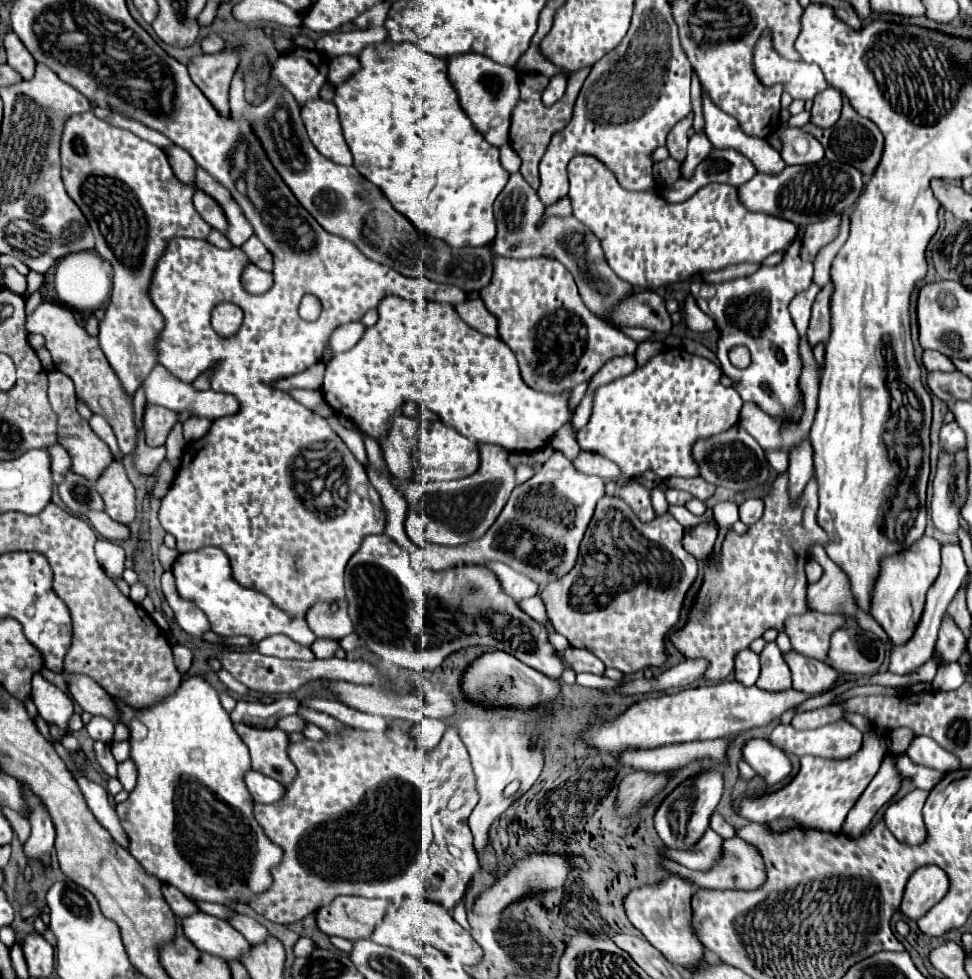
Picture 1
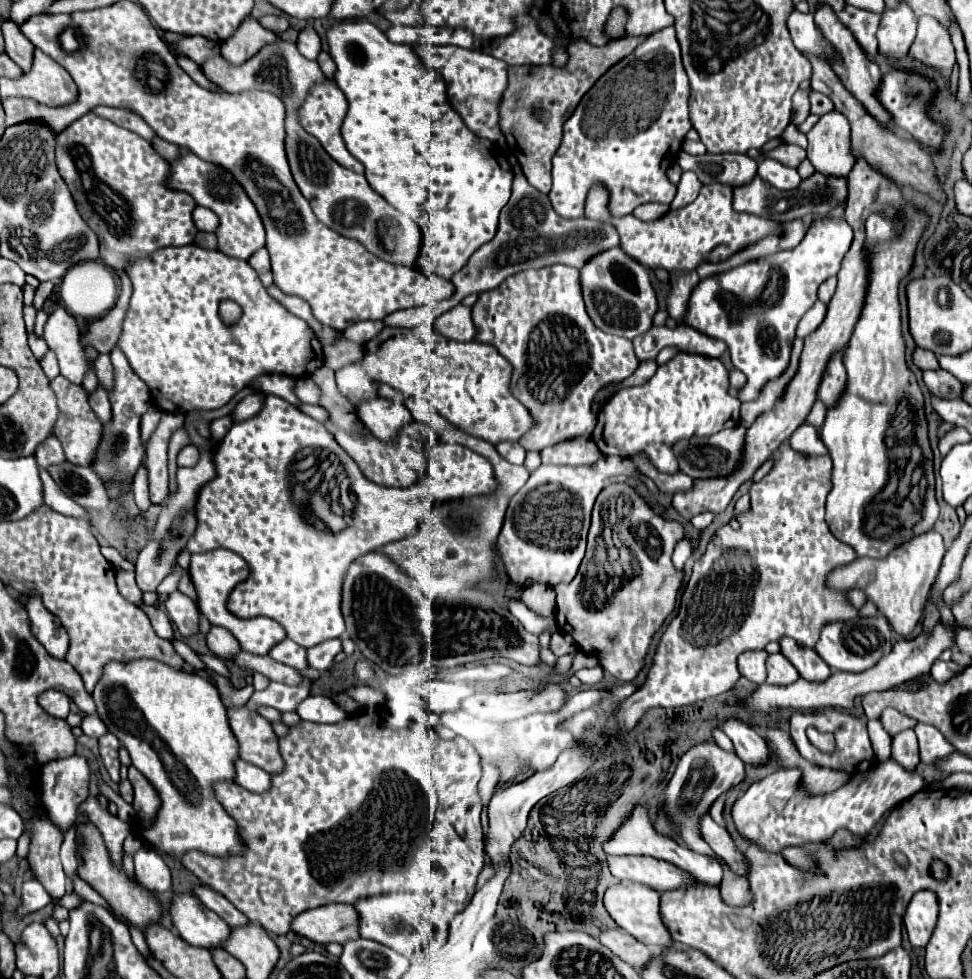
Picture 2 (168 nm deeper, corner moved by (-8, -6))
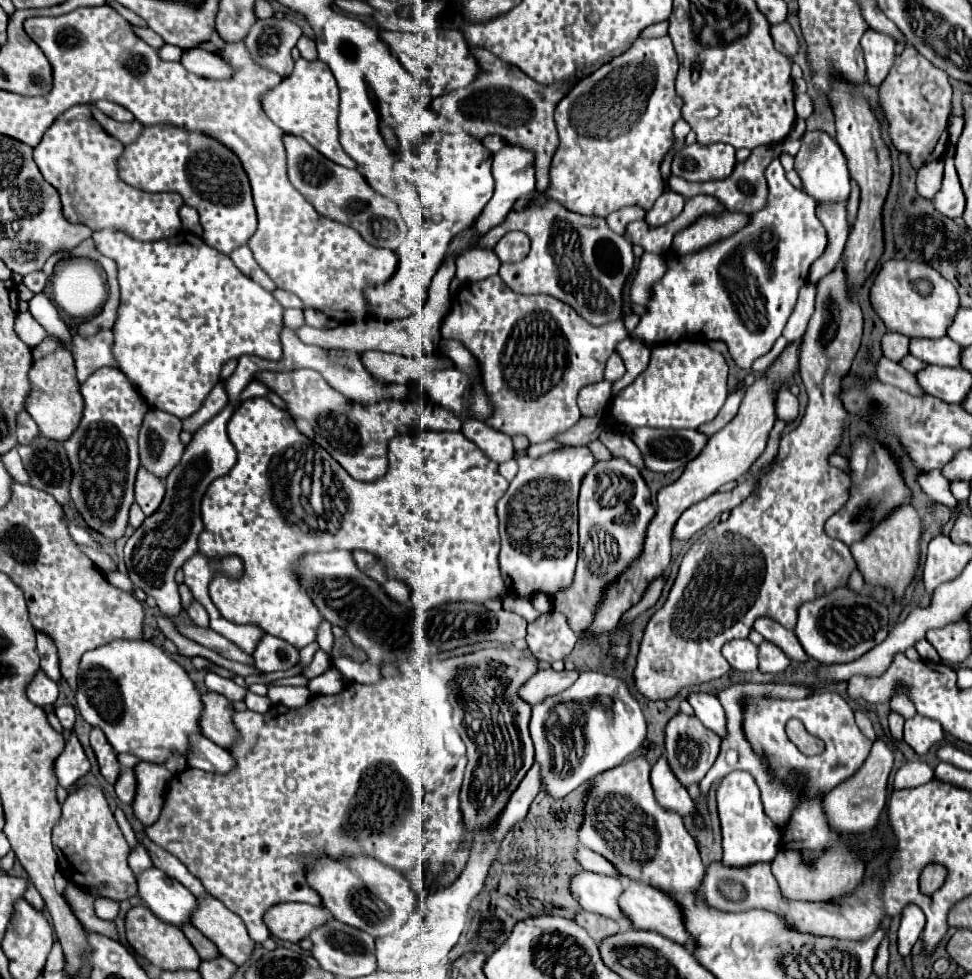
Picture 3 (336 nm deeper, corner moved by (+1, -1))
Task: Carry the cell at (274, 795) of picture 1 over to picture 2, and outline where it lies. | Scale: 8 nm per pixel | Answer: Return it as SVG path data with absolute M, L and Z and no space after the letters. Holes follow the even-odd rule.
M236 760L236 774L234 774L234 782L244 786L250 792L266 792L266 788L270 788L270 774L264 772L262 768L246 762L246 760Z

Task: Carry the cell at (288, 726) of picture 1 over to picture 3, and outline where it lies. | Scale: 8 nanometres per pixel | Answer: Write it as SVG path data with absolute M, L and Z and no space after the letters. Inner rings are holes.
M207 673L205 675L205 685L207 685L209 691L221 693L221 695L225 695L231 701L245 701L245 695L247 695L247 689L245 687L241 687L233 679L221 677L217 673Z

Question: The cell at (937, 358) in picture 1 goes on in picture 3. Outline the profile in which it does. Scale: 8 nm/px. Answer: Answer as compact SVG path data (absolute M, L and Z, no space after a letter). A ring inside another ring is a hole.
M887 333L883 337L883 353L887 359L899 363L905 355L909 355L909 337L899 333Z

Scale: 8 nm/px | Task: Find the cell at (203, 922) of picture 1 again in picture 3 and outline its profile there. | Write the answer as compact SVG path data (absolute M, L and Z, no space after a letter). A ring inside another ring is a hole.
M151 867L137 877L139 897L165 923L183 927L191 921L197 909L197 897L175 879L169 879L161 869Z

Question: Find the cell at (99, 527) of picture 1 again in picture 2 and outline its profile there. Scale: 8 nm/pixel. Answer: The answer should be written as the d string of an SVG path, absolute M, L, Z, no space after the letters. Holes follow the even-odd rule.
M38 468L40 472L40 480L42 480L42 496L44 496L44 502L56 510L56 512L62 512L66 516L74 516L74 518L90 518L86 514L86 510L78 504L74 504L74 500L70 500L56 484L54 480L50 478L50 474L44 470L44 468Z

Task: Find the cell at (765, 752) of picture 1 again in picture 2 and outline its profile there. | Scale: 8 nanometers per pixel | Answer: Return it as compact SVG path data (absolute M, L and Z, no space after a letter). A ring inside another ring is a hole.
M726 718L722 732L734 742L734 750L744 760L744 764L766 762L766 742L754 728L746 726L738 718Z

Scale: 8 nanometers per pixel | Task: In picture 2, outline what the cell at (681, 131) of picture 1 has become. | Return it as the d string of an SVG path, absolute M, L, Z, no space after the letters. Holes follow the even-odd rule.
M685 139L683 141L682 150L684 150L685 152L687 152L693 156L702 155L707 152L707 149L704 146L704 144L702 144L702 142L692 141L692 140L688 140L688 139Z

